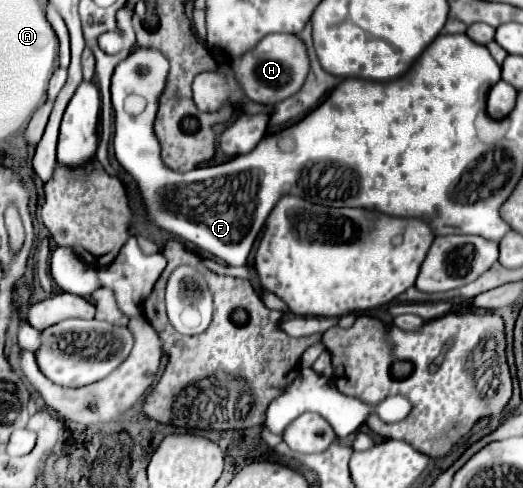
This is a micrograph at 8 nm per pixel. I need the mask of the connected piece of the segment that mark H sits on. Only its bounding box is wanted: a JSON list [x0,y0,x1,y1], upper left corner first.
[231,33,309,105]

